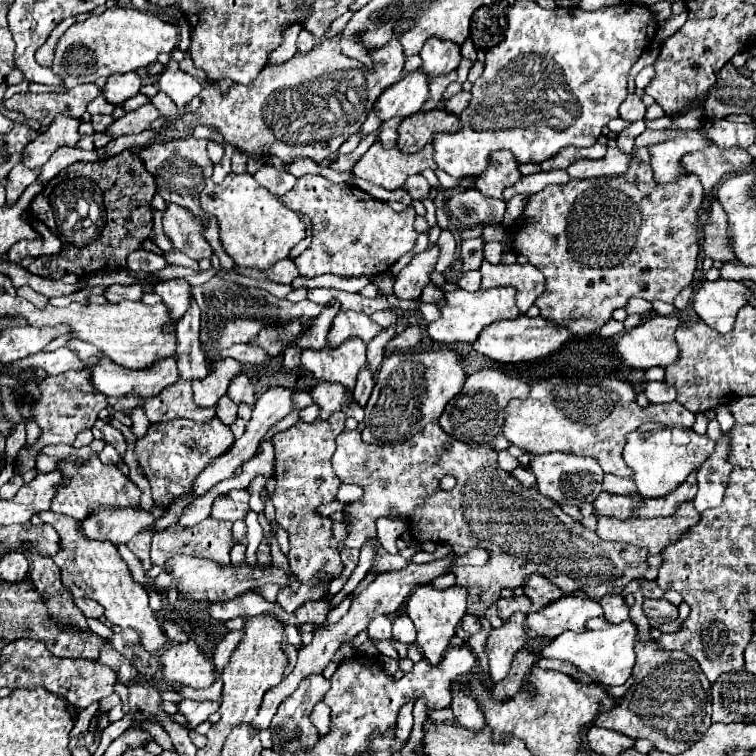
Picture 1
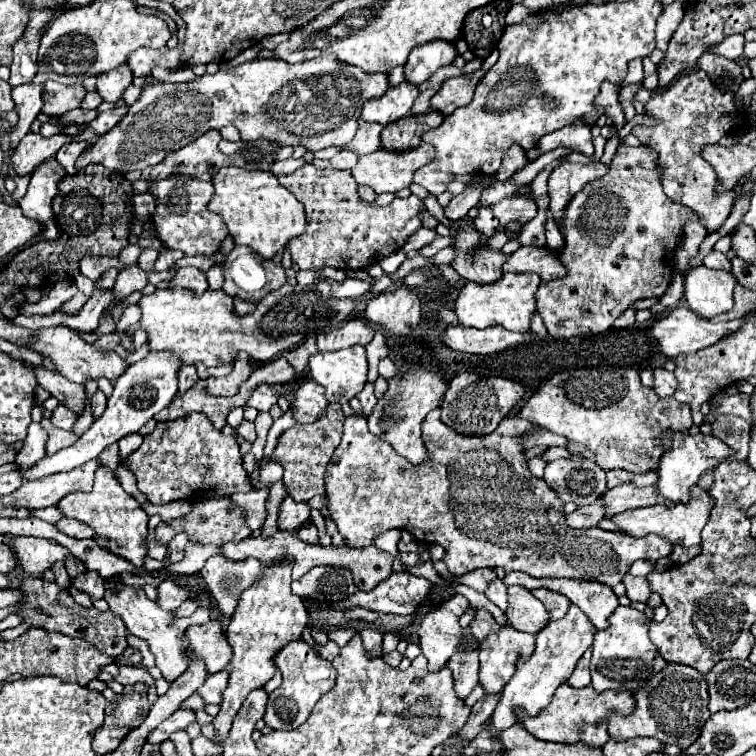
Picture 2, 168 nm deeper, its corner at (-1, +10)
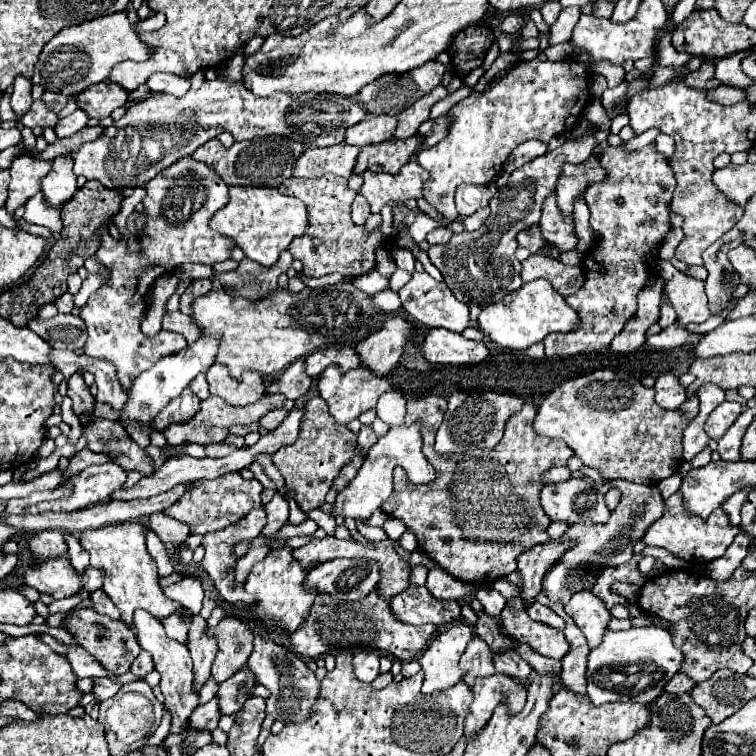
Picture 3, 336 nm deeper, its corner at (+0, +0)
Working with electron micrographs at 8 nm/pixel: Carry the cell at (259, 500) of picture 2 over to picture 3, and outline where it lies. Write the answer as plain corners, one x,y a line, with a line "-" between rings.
276,492
274,500
268,502
264,506
264,510
266,510
266,520
268,522
262,528
262,534
266,534
266,536
268,534
276,534
288,522
288,502
286,502
286,498

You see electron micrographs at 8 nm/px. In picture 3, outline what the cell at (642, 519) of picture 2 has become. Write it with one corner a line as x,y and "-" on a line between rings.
676,492
670,498
666,498
666,514
648,526
648,530
642,536
642,542
646,546
664,548
670,554
674,554
686,562
702,564
702,562
720,558
726,552
726,548
732,544
732,540
738,532
740,532
738,526
734,526
734,528
728,526
728,518
722,508
716,508
708,518
698,518
696,514
686,514
686,510
682,506
682,498

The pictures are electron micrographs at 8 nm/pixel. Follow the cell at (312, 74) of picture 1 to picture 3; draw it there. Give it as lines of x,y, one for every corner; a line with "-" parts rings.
206,80
202,88
190,88
182,98
170,94
152,94
146,100
134,102
124,118
116,120
98,140
86,142
76,152
76,176
98,180
106,188
144,186
164,168
172,166
180,158
190,156
198,146
222,132
230,132
234,140
252,140
254,136
288,136
290,140
324,148
340,144
346,130
358,124
364,116
366,108
354,98
342,94
276,92
274,96
260,98
246,90
242,80

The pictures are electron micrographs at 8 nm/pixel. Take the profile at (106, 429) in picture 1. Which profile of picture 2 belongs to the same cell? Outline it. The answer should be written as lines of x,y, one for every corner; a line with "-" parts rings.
97,390
93,396
91,396
91,410
93,410
93,418
99,418
105,410
105,404
107,404
107,398
101,390

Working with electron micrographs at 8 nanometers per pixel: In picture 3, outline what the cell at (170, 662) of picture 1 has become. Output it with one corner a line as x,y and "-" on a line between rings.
226,616
218,622
218,626
208,628
208,634
218,642
212,678
216,682
222,682
246,664
252,652
252,632
240,620

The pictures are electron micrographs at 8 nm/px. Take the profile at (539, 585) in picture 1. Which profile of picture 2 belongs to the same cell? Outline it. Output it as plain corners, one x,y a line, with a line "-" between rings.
537,588
537,590
533,590
533,596
545,604
545,608
547,608
551,620
563,618
563,616
567,614
569,604
571,604
563,594
551,592
551,590
547,590
547,588

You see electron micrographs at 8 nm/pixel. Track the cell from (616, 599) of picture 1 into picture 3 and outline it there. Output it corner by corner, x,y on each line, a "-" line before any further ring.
580,590
566,604
566,612
582,628
582,632
588,640
588,646
596,648
604,638
608,622
612,620
610,610
606,608
604,600
594,596
590,590

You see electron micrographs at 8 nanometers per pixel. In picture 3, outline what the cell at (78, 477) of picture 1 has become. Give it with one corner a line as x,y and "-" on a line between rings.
122,522
108,524
100,528
88,528
80,532
80,544
90,554
90,564
104,570
104,586
102,590
110,596
116,608
122,612
122,620
130,626
132,614
136,608
148,610
156,618
164,618
174,610
180,610
180,604
166,598
162,588
158,586
156,562
146,550
146,526
138,522

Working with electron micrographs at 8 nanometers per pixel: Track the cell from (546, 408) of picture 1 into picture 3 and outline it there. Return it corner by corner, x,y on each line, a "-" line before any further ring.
604,368
592,374
570,378
554,392
550,392
538,408
538,414
534,418
534,430
542,436
564,440
586,466
596,468
606,480
624,478
630,482
656,486
660,480
678,472
682,464
682,432
696,414
697,396
688,398
676,410
664,410
654,402
654,390
644,388
638,378
628,372

